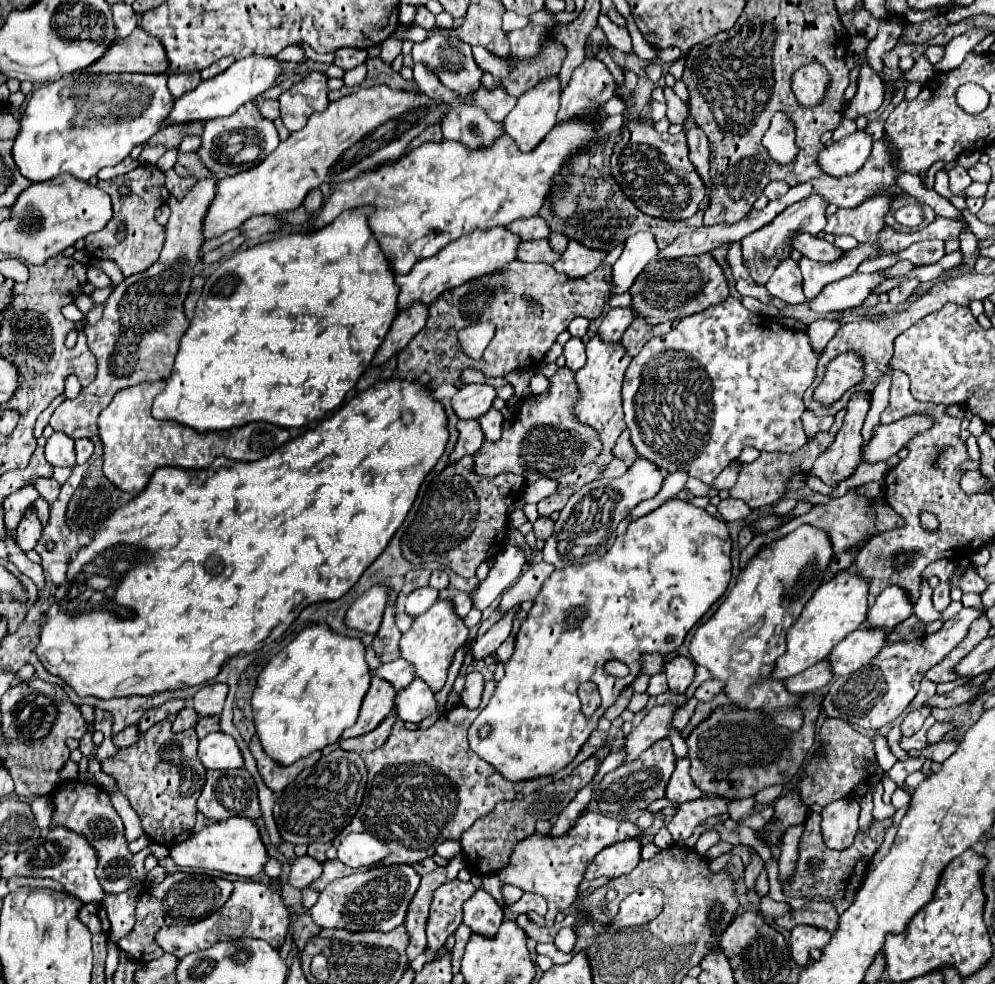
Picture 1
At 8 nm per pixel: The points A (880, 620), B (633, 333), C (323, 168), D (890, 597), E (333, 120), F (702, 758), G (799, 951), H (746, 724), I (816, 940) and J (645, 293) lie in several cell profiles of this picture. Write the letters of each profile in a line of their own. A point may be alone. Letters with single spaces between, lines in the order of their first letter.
A D
B
C E
F H
G I
J

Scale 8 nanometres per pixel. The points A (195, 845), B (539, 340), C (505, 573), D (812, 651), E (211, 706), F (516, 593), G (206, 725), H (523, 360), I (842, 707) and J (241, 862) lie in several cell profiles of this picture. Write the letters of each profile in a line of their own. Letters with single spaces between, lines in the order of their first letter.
A J
B H
C
D
E
F
G
I

